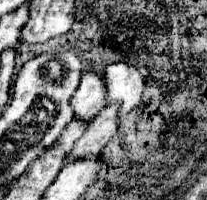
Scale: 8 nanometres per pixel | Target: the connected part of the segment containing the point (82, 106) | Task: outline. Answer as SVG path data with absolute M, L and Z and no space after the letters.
M86 72L70 100L74 118L80 122L90 122L106 104L108 102L106 88L102 86L102 72Z

